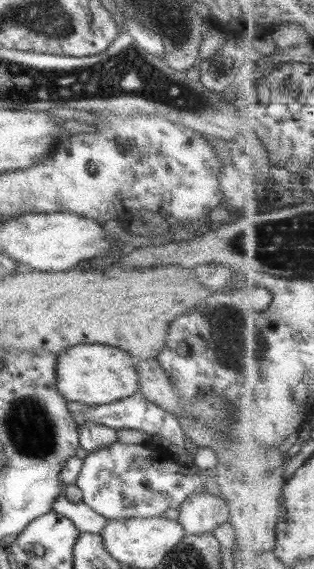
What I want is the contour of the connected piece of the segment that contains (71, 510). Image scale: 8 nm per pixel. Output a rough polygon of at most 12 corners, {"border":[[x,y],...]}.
{"border":[[63,489],[50,510],[78,532],[98,534],[106,523],[83,501],[69,502]]}

